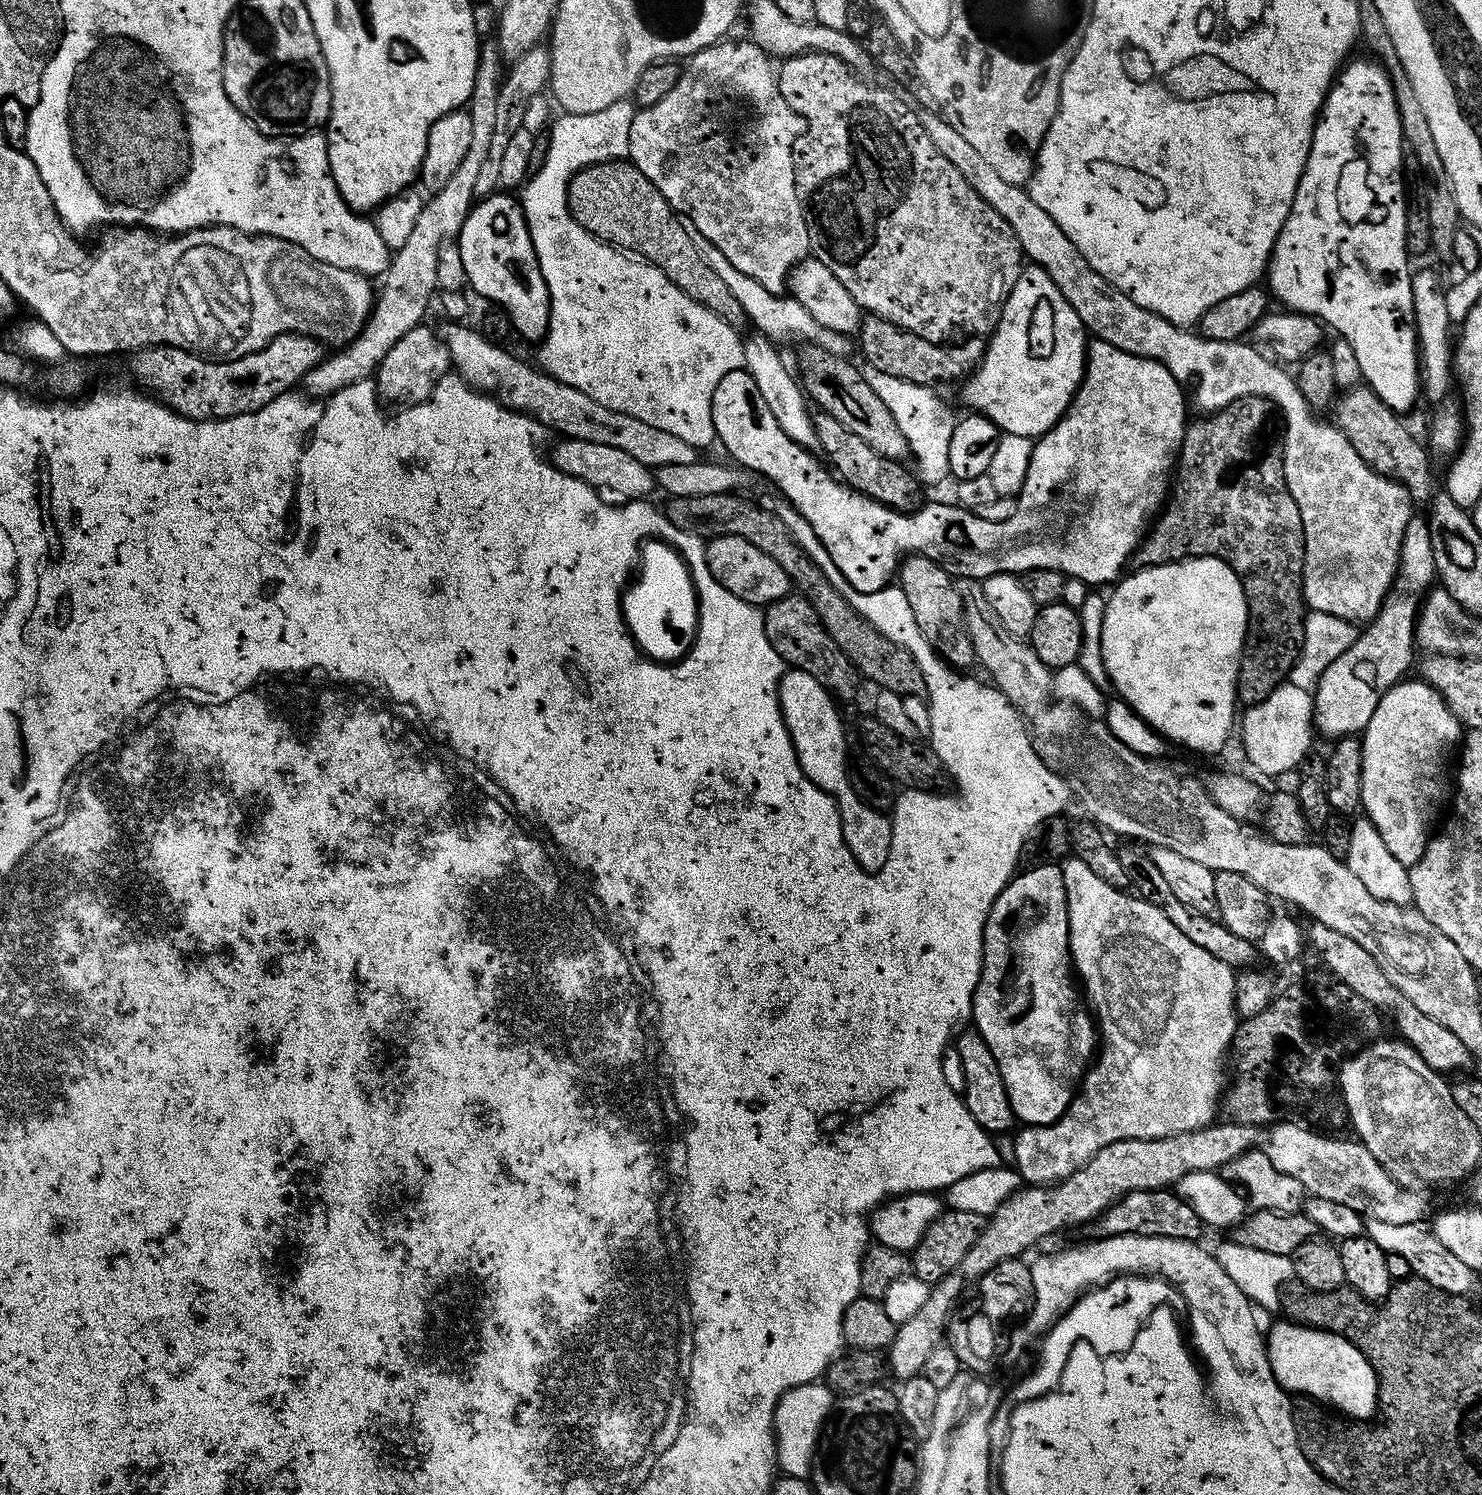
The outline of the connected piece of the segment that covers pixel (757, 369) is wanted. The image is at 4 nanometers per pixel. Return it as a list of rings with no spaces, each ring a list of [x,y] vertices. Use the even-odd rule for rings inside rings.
[[[753,334],[744,340],[744,368],[754,378],[758,386],[758,391],[770,406],[770,414],[774,414],[778,426],[786,430],[786,434],[795,444],[801,444],[803,448],[812,450],[817,447],[816,428],[812,424],[813,413],[810,409],[806,393],[797,377],[790,369],[784,365],[784,360],[780,357],[781,350],[775,343],[761,334]]]

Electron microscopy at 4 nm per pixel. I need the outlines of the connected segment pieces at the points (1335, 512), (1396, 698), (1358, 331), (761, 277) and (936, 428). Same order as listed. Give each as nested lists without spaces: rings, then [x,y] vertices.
[[[925,115],[923,122],[926,134],[930,134],[930,142],[938,146],[938,154],[943,154],[947,160],[954,162],[958,174],[962,174],[962,178],[966,178],[966,182],[970,182],[970,186],[978,190],[980,197],[990,202],[990,206],[994,206],[994,210],[998,210],[998,214],[1002,214],[1002,218],[1010,222],[1025,257],[1046,270],[1050,278],[1054,278],[1054,286],[1062,290],[1062,298],[1066,298],[1066,302],[1074,306],[1074,314],[1082,318],[1085,329],[1095,339],[1110,342],[1110,346],[1118,346],[1118,350],[1162,362],[1178,381],[1187,382],[1192,376],[1196,383],[1196,404],[1204,414],[1216,412],[1246,396],[1263,396],[1278,409],[1282,417],[1284,485],[1288,488],[1290,498],[1294,498],[1298,506],[1304,531],[1304,565],[1300,571],[1300,590],[1305,605],[1311,611],[1334,614],[1334,618],[1350,620],[1357,626],[1374,619],[1380,613],[1385,596],[1392,591],[1396,571],[1400,569],[1402,534],[1406,530],[1406,522],[1410,522],[1414,515],[1414,501],[1409,496],[1408,489],[1400,481],[1383,476],[1366,462],[1362,462],[1362,458],[1358,458],[1358,450],[1354,450],[1354,446],[1335,423],[1319,424],[1316,421],[1317,413],[1308,405],[1306,398],[1302,398],[1295,379],[1289,373],[1287,376],[1280,369],[1283,367],[1275,359],[1265,355],[1259,347],[1240,340],[1207,340],[1205,336],[1187,327],[1166,322],[1166,318],[1126,298],[1122,290],[1106,282],[1106,278],[1102,278],[1102,274],[1098,274],[1098,270],[1094,270],[1094,266],[1090,266],[1090,262],[1086,262],[1086,258],[1078,254],[1078,246],[1074,246],[1074,242],[1070,242],[1070,238],[1062,234],[1062,226],[1058,226],[1058,222],[1054,222],[1054,218],[1050,218],[1050,214],[1046,214],[1046,210],[1042,210],[1042,206],[1038,206],[1038,202],[1030,198],[1027,187],[1004,181],[1002,174],[998,174],[998,170],[994,170],[994,166],[990,166],[990,162],[986,162],[986,158],[982,158],[982,154],[978,154],[978,150],[974,150],[974,146],[970,146],[970,142],[966,142],[966,138],[962,138],[962,134],[958,134],[958,130],[954,130],[954,126],[950,126],[943,115],[935,115]]]
[[[1415,678],[1405,679],[1399,684],[1395,684],[1393,688],[1388,689],[1388,695],[1383,696],[1378,702],[1378,710],[1374,710],[1374,718],[1370,718],[1370,722],[1362,733],[1362,802],[1360,807],[1363,815],[1370,822],[1374,822],[1374,826],[1378,830],[1378,834],[1382,834],[1382,842],[1386,842],[1390,854],[1394,854],[1394,858],[1398,858],[1398,862],[1402,862],[1406,866],[1410,866],[1414,862],[1418,862],[1418,858],[1422,858],[1422,854],[1426,850],[1430,839],[1430,833],[1433,831],[1432,823],[1436,820],[1436,815],[1440,812],[1440,807],[1445,807],[1446,796],[1444,800],[1444,775],[1448,772],[1448,755],[1461,743],[1462,725],[1460,720],[1446,706],[1446,702],[1440,694],[1431,688],[1429,684],[1424,683],[1423,679]]]
[[[1352,58],[1341,67],[1337,77],[1332,82],[1332,88],[1320,108],[1320,114],[1316,118],[1314,134],[1310,154],[1306,158],[1306,166],[1302,178],[1298,182],[1298,190],[1294,194],[1294,202],[1286,222],[1276,239],[1276,245],[1272,247],[1272,259],[1266,269],[1267,287],[1271,295],[1281,300],[1283,307],[1289,312],[1301,312],[1303,316],[1315,316],[1321,325],[1333,328],[1335,335],[1348,340],[1354,355],[1358,360],[1360,374],[1363,383],[1371,388],[1390,410],[1397,414],[1405,414],[1416,404],[1416,396],[1422,392],[1422,367],[1420,365],[1420,353],[1416,339],[1416,315],[1414,314],[1414,298],[1412,297],[1413,269],[1408,269],[1410,253],[1406,246],[1406,214],[1409,201],[1404,200],[1404,154],[1406,145],[1403,136],[1402,122],[1399,120],[1398,104],[1395,101],[1395,92],[1392,89],[1391,78],[1383,64],[1375,59],[1356,60]]]
[[[744,38],[744,40],[732,39],[721,39],[719,44],[712,44],[709,48],[703,48],[700,52],[695,52],[683,65],[674,90],[670,90],[670,94],[666,94],[666,98],[654,102],[654,106],[640,108],[633,115],[630,122],[630,134],[628,135],[627,159],[639,172],[646,174],[646,178],[650,178],[650,182],[654,182],[654,186],[662,194],[662,198],[666,198],[666,202],[674,211],[686,214],[695,226],[698,226],[698,230],[703,237],[708,238],[726,256],[727,261],[735,269],[749,275],[750,278],[754,278],[754,281],[764,286],[766,290],[780,294],[785,291],[788,276],[796,267],[797,262],[805,259],[810,252],[806,218],[802,206],[798,202],[798,194],[794,186],[796,145],[806,125],[804,119],[786,102],[786,98],[782,98],[778,72],[768,53],[761,50],[751,38]]]
[[[865,363],[861,367],[861,372],[864,379],[871,387],[873,387],[874,394],[878,395],[878,398],[882,399],[886,408],[890,410],[894,416],[898,428],[904,434],[908,442],[909,453],[916,460],[917,477],[923,485],[928,484],[934,486],[942,483],[946,478],[949,479],[951,472],[949,470],[949,450],[950,450],[950,434],[952,433],[952,427],[955,426],[957,417],[952,416],[952,412],[948,409],[947,404],[936,394],[931,387],[923,384],[910,383],[909,380],[902,378],[901,376],[895,376],[893,374],[885,374],[878,370],[873,364]]]

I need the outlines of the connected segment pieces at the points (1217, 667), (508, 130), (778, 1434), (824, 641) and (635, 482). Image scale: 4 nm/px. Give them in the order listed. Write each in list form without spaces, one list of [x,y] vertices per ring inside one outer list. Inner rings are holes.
[[[1191,556],[1189,560],[1176,560],[1173,564],[1140,568],[1133,576],[1127,576],[1125,575],[1111,589],[1111,591],[1113,590],[1112,596],[1110,594],[1107,597],[1101,628],[1101,654],[1105,662],[1105,669],[1108,671],[1111,687],[1116,687],[1115,695],[1127,702],[1154,731],[1159,732],[1165,740],[1173,745],[1181,744],[1182,747],[1189,748],[1192,752],[1222,751],[1224,743],[1228,740],[1228,735],[1231,732],[1233,735],[1234,721],[1238,716],[1236,679],[1240,673],[1240,656],[1244,652],[1244,637],[1248,634],[1248,599],[1244,596],[1242,582],[1238,578],[1238,574],[1234,574],[1234,570],[1229,564],[1213,556]]]
[[[537,46],[526,50],[522,58],[511,61],[512,68],[503,75],[498,90],[498,110],[494,121],[494,139],[490,141],[490,150],[486,153],[486,160],[482,162],[478,178],[474,185],[474,194],[477,198],[491,196],[501,187],[500,175],[502,174],[502,157],[506,151],[506,145],[510,143],[510,134],[514,134],[523,128],[523,118],[526,113],[526,106],[530,98],[543,93],[548,88],[550,76],[550,54],[547,47]]]
[[[813,1382],[791,1388],[780,1397],[774,1410],[772,1430],[774,1451],[779,1471],[786,1476],[807,1477],[812,1471],[812,1460],[816,1457],[816,1445],[826,1421],[834,1412],[834,1393],[827,1384]]]
[[[799,594],[784,596],[781,600],[767,605],[763,613],[766,638],[770,638],[770,646],[774,646],[774,650],[788,668],[806,670],[806,674],[818,678],[820,685],[827,688],[837,701],[855,698],[856,691],[859,690],[860,684],[862,685],[862,677],[855,666],[848,662],[848,657],[834,642],[834,638],[830,638],[814,606],[805,596]]]
[[[557,439],[553,446],[550,459],[558,470],[586,482],[593,488],[601,500],[612,502],[640,502],[651,494],[654,489],[654,472],[638,458],[630,458],[626,450],[618,450],[614,446],[602,446],[602,442],[586,442],[585,440]]]

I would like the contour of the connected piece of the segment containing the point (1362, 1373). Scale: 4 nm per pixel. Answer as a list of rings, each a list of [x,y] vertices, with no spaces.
[[[1280,1318],[1269,1332],[1267,1329],[1266,1347],[1270,1370],[1285,1392],[1297,1392],[1297,1397],[1319,1402],[1356,1422],[1368,1422],[1377,1415],[1376,1372],[1370,1366],[1366,1354],[1362,1354],[1362,1350],[1358,1350],[1358,1346],[1346,1338],[1333,1332],[1324,1332],[1321,1328],[1309,1328],[1306,1324]]]

